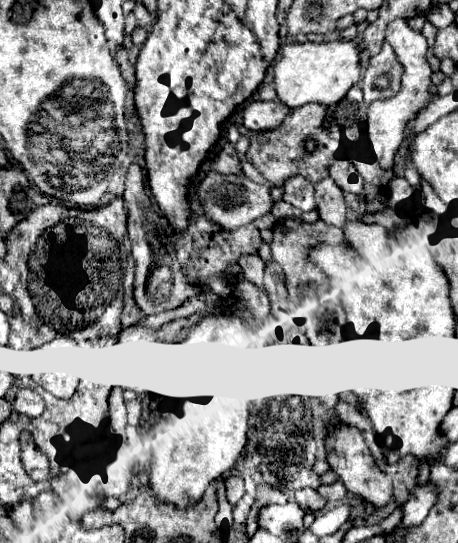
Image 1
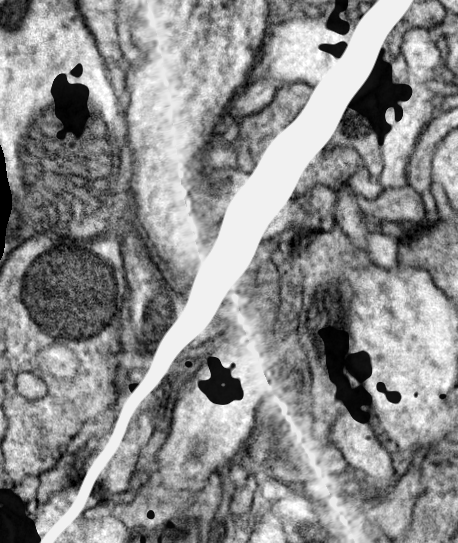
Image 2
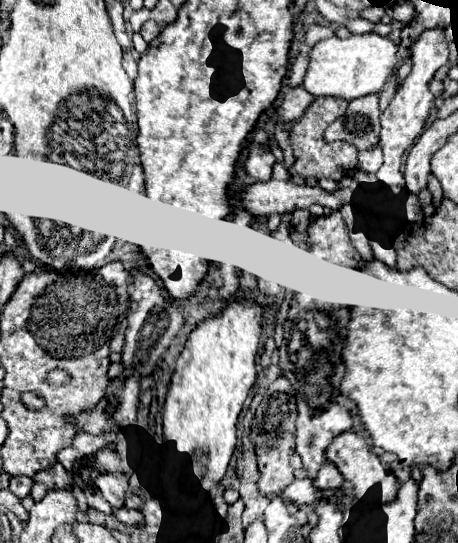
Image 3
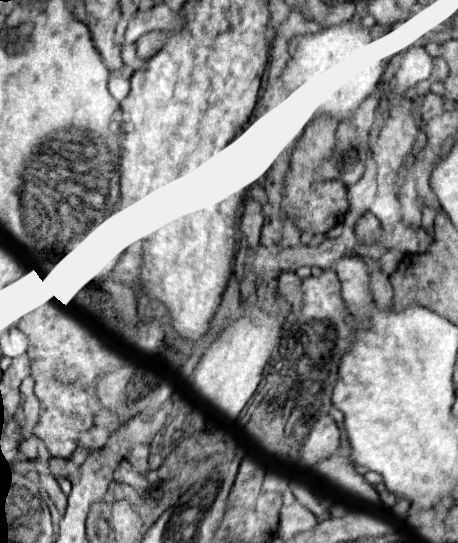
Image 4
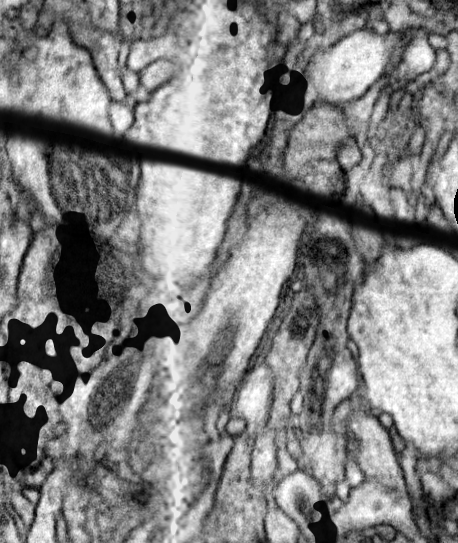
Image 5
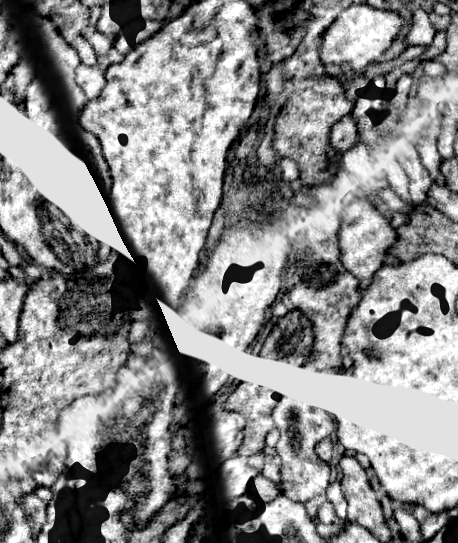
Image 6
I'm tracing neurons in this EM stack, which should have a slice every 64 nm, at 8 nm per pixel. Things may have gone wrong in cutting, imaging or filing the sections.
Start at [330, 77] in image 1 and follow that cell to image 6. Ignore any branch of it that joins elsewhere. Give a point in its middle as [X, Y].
[361, 34]

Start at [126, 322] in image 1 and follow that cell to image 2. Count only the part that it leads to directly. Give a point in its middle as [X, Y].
[127, 336]

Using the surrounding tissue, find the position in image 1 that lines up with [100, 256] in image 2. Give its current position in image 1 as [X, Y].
[105, 229]

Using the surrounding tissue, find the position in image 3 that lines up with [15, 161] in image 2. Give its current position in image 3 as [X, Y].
[39, 139]

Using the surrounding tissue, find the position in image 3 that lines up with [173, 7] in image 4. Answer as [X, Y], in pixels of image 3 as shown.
[175, 4]

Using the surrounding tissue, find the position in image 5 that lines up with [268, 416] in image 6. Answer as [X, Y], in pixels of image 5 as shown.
[295, 374]

